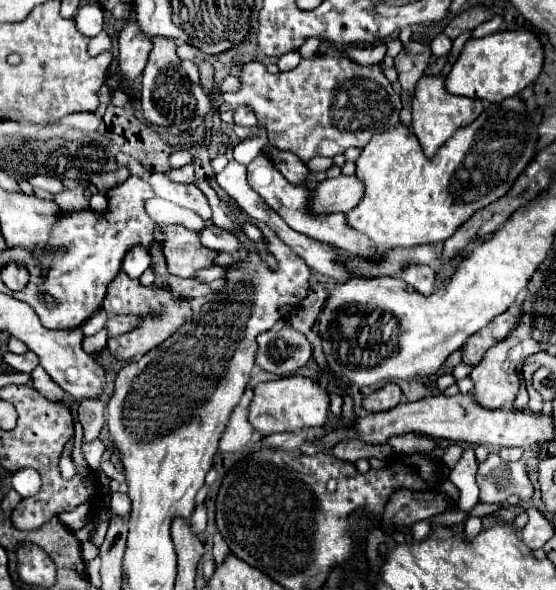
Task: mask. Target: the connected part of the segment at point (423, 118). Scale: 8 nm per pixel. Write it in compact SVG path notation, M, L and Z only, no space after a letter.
M423 75L417 85L415 93L411 99L413 105L413 131L427 155L433 155L441 143L445 143L457 129L469 125L473 119L477 119L483 111L483 105L479 99L469 99L469 97L459 97L451 95L445 89L445 79L441 75Z

